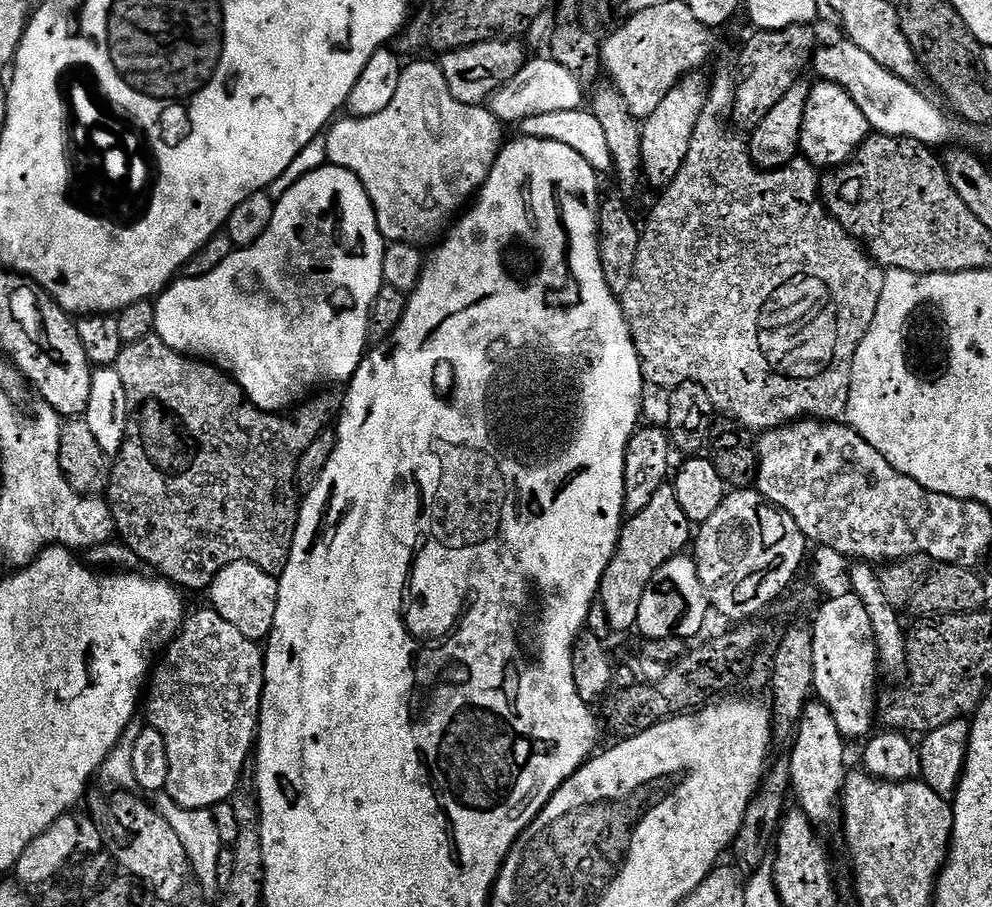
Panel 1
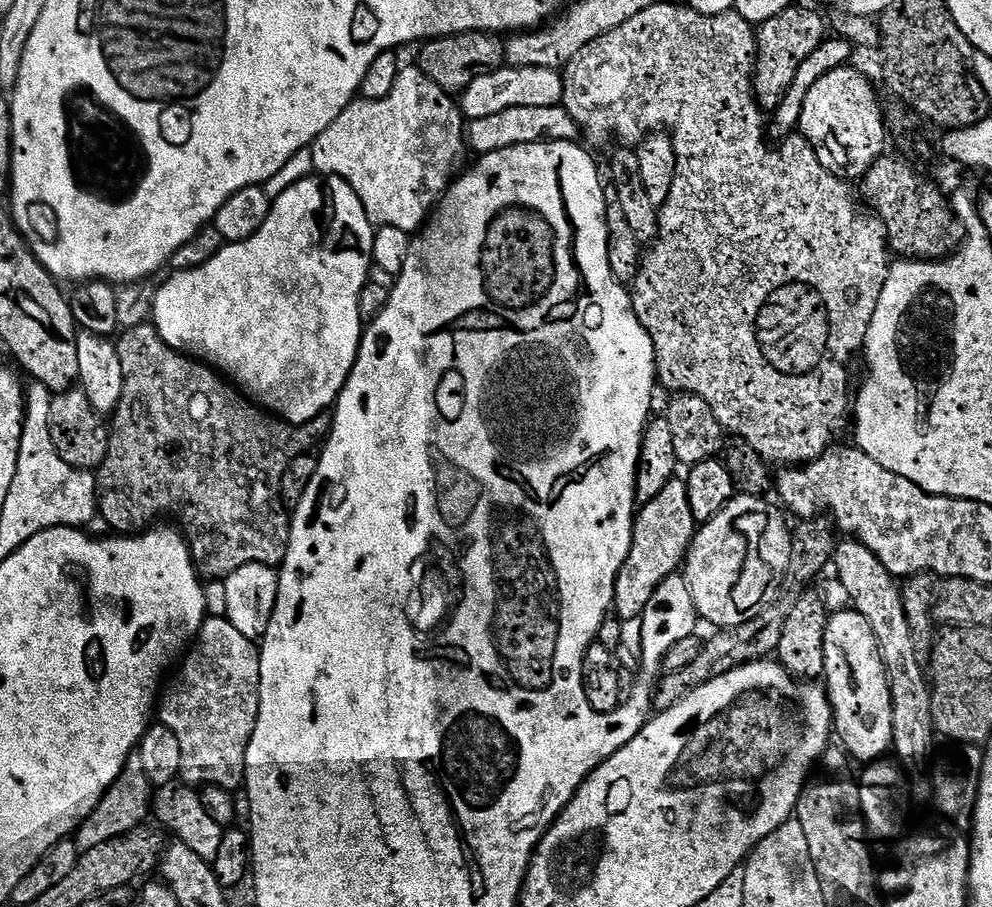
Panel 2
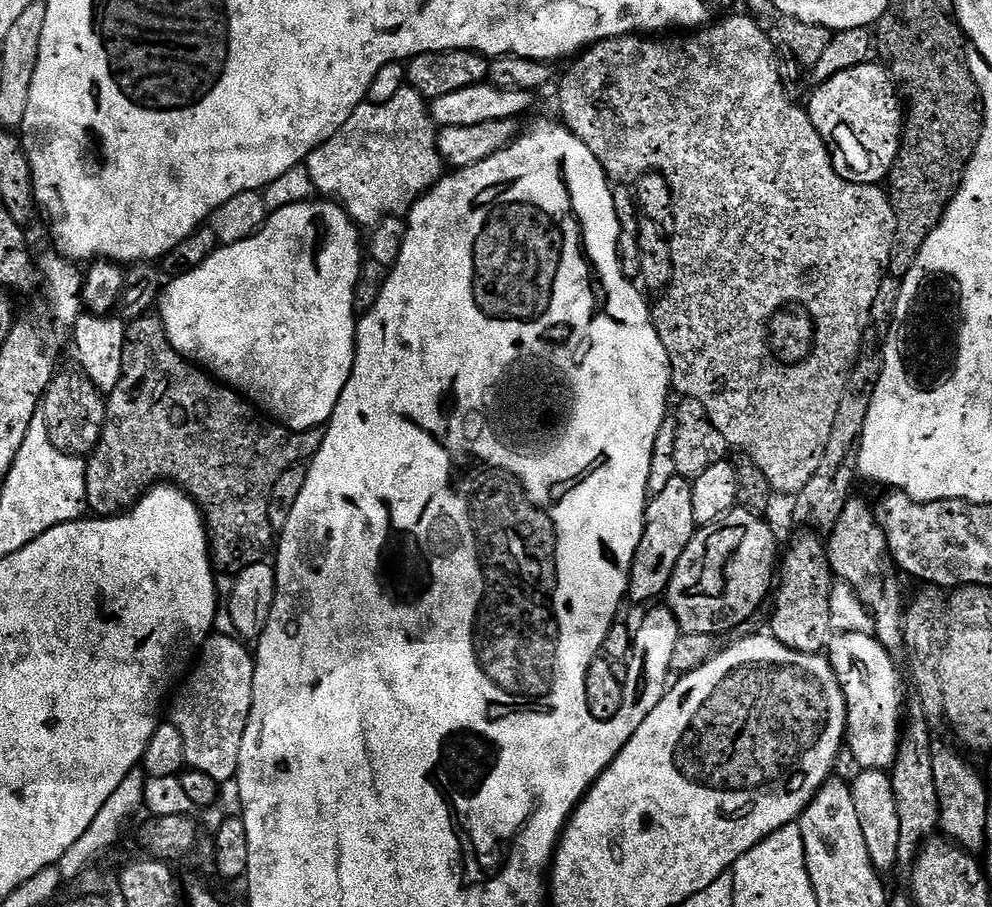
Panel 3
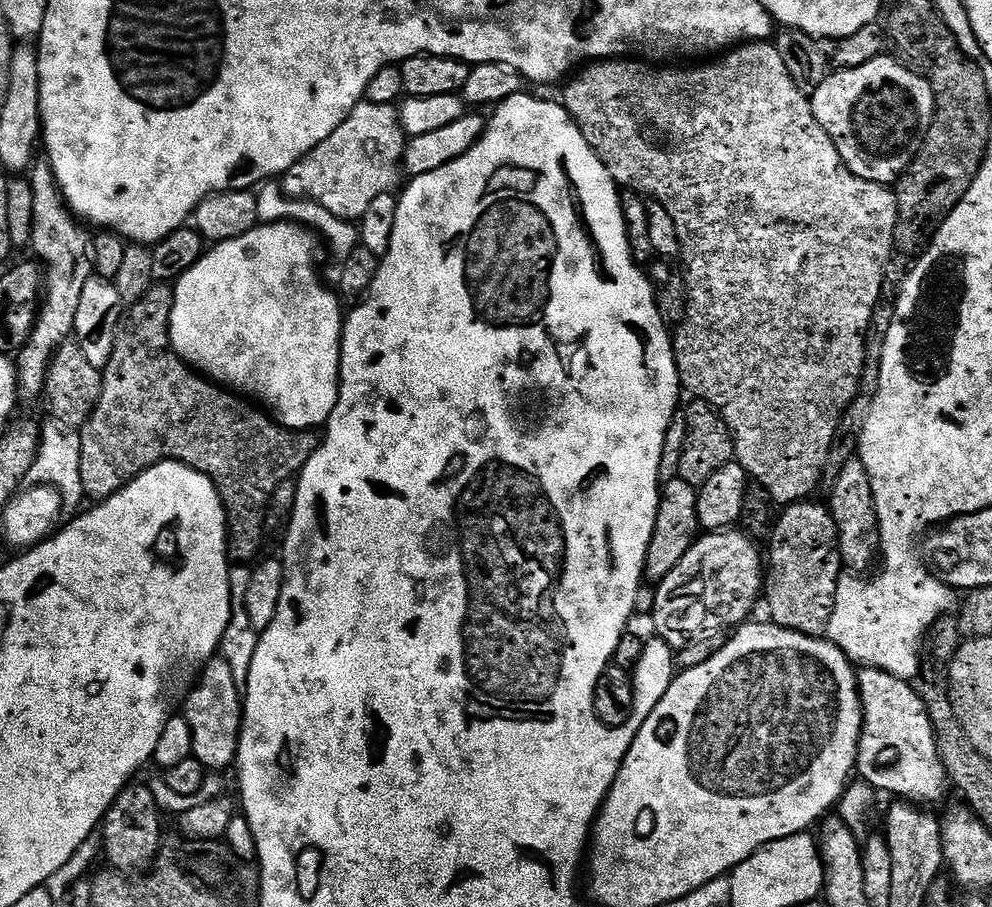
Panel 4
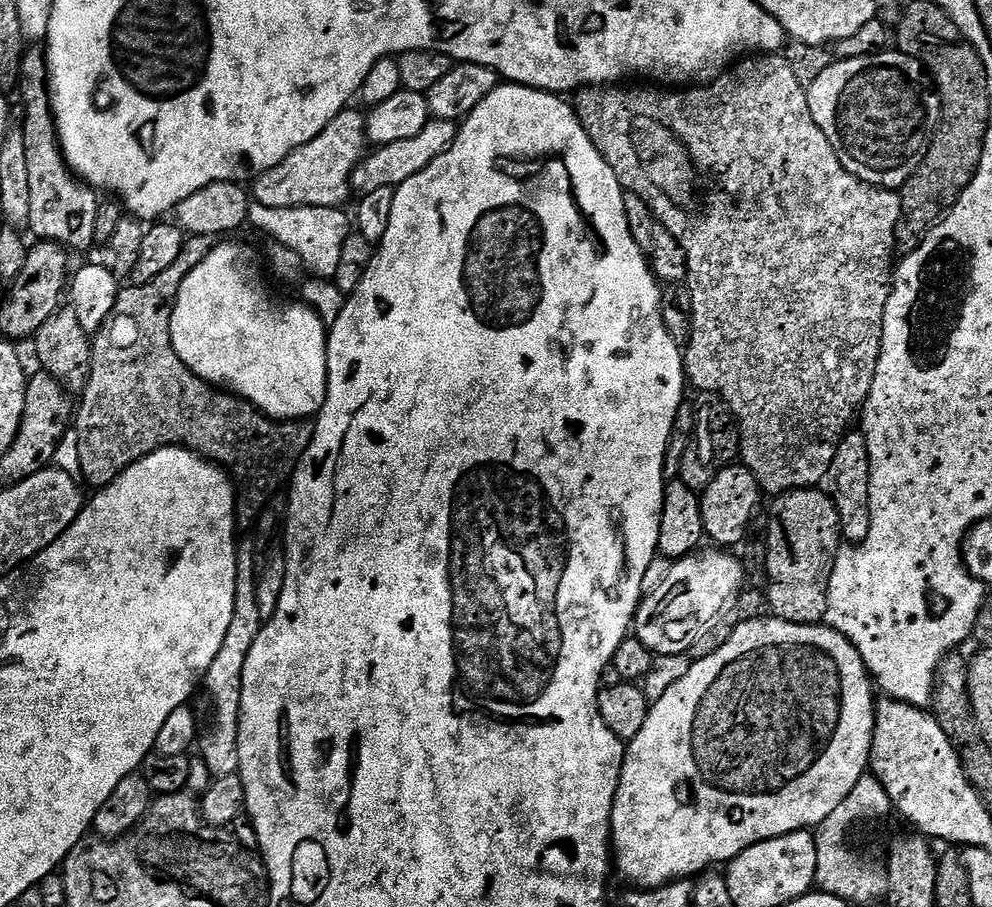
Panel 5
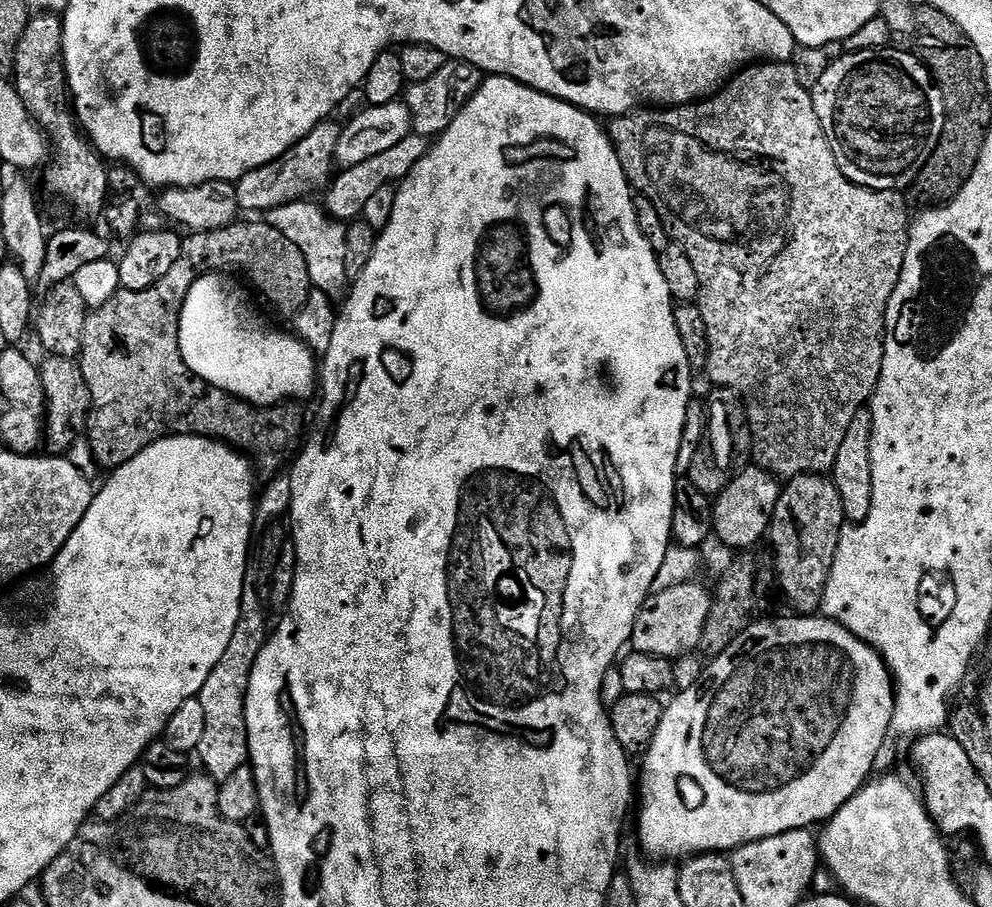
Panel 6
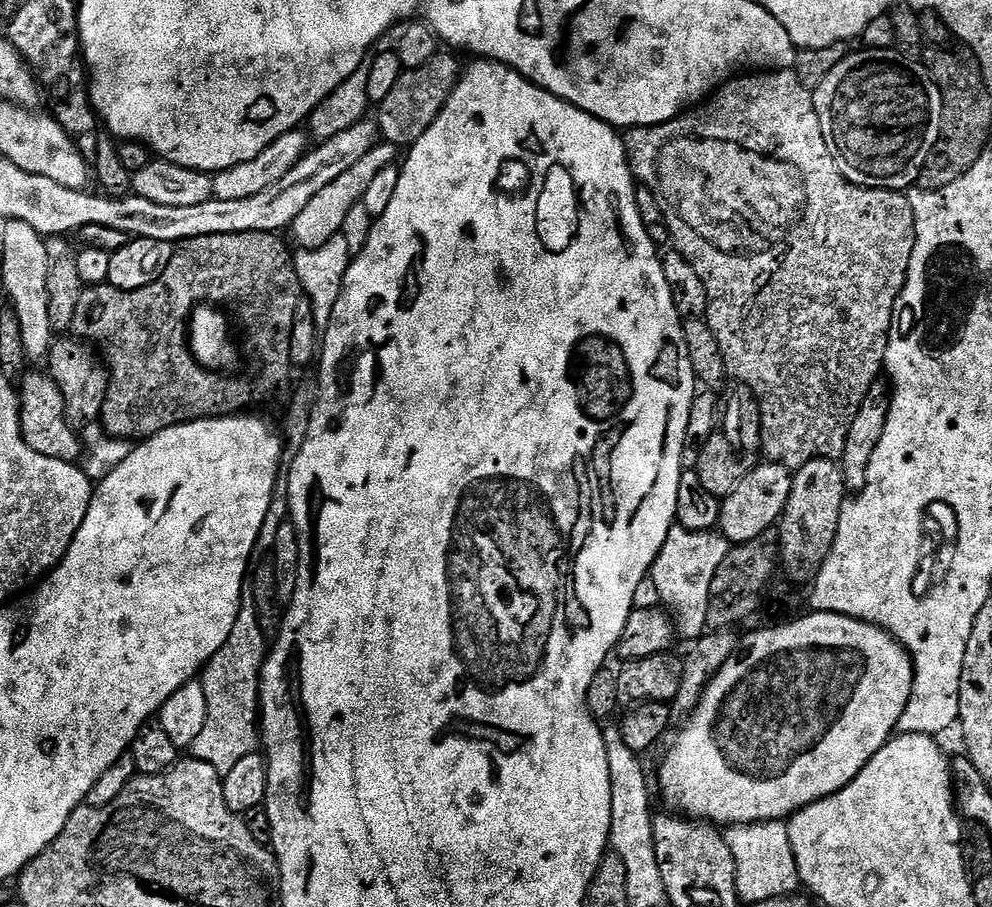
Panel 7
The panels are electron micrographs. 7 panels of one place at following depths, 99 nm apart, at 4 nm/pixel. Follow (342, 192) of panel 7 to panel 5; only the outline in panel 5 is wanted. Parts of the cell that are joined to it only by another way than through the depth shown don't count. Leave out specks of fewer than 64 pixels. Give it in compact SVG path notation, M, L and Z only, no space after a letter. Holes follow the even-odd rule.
M431 119L426 127L414 138L406 138L381 145L374 154L369 153L351 175L351 187L360 194L372 193L382 187L398 188L407 184L410 177L421 175L425 169L431 167L433 161L438 160L442 153L448 152L459 135L459 127L453 120Z

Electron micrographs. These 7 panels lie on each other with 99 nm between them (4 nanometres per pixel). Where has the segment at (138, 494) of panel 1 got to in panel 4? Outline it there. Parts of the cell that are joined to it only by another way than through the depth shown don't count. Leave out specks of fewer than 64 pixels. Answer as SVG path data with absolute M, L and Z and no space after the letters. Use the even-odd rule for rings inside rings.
M157 283L137 304L133 304L127 309L120 330L116 333L114 354L110 354L110 362L102 370L104 377L102 394L98 398L96 409L92 411L92 419L86 421L83 428L79 429L80 469L82 470L84 495L89 501L92 499L92 502L108 500L115 492L125 488L133 478L141 476L147 468L152 468L156 464L165 462L185 464L186 466L190 466L193 472L206 474L206 478L214 482L216 494L222 498L222 502L224 503L224 518L228 525L229 561L252 562L261 555L261 553L259 554L260 547L266 544L264 513L268 507L268 500L272 497L272 491L283 480L291 480L297 474L303 473L304 467L309 464L312 455L320 447L321 437L312 430L293 430L285 428L282 424L277 424L271 415L265 414L259 407L253 406L247 399L241 398L231 391L221 390L219 387L214 386L213 381L205 378L199 371L193 370L185 361L181 360L180 355L172 349L172 335L167 331L170 326L170 318L172 317L172 293L173 289L167 283Z

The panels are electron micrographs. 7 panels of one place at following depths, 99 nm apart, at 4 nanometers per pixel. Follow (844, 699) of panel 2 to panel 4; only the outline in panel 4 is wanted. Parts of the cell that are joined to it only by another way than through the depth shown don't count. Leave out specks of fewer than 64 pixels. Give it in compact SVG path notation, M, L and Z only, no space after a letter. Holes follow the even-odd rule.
M866 667L859 669L858 687L860 709L864 711L864 721L860 731L860 750L856 754L855 766L859 779L875 789L877 793L889 792L892 798L899 798L904 802L921 806L936 806L932 804L938 803L943 798L946 777L938 754L932 723L926 714L926 706L922 706L922 698L916 692L915 687L909 681L894 678L894 674L886 674L877 668Z

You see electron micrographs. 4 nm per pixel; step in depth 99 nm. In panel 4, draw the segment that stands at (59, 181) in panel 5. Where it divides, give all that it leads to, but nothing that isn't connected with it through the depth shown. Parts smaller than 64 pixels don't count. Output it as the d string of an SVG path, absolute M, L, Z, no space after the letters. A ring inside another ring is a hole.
M47 162L33 163L30 169L30 181L34 194L34 216L31 251L36 251L35 259L43 268L42 299L39 312L29 340L25 342L15 357L16 387L19 395L32 400L43 393L48 377L48 367L54 354L75 333L74 318L82 299L82 289L86 282L94 278L95 242L93 233L77 217L73 216L64 202L58 182Z

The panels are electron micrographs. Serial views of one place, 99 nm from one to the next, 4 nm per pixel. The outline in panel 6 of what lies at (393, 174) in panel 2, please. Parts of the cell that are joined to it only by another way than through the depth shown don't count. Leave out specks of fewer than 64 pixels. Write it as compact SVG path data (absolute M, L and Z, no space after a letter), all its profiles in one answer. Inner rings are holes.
M327 120L315 127L314 130L295 144L282 159L276 159L258 170L248 171L237 181L236 193L241 211L252 212L263 210L269 212L292 202L309 197L314 190L321 191L331 182L335 167L335 150L341 125L334 120Z

